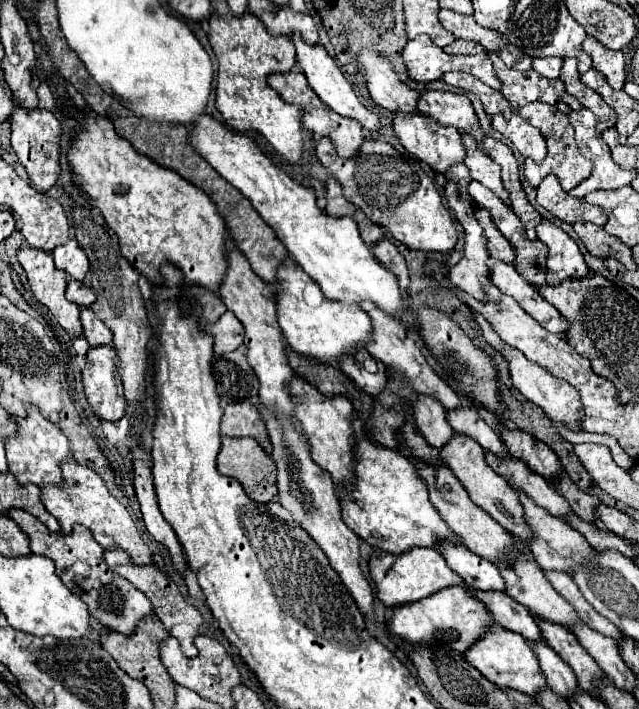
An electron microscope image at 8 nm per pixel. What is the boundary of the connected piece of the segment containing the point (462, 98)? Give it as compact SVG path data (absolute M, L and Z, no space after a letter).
M423 91L417 101L419 113L435 117L441 125L453 125L459 131L469 133L475 141L481 143L481 127L475 117L473 105L467 95L451 91Z

